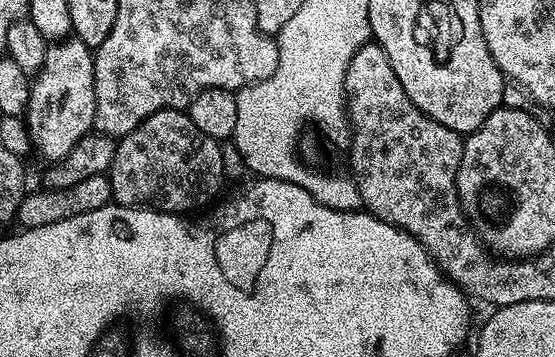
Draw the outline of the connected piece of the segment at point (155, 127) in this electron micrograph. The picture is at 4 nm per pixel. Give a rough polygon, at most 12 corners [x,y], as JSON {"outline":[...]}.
{"outline":[[187,111],[119,137],[113,201],[195,213],[226,184],[220,144]]}

